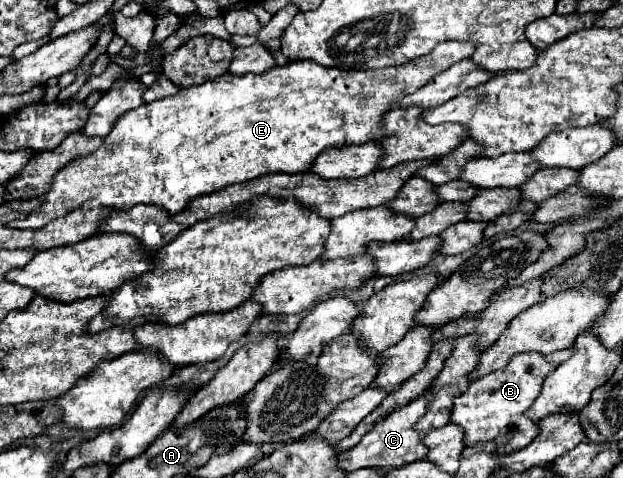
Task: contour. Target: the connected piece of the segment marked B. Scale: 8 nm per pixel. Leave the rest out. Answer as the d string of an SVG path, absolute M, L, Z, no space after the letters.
M518 353L514 355L504 369L488 373L478 381L472 381L468 391L454 399L450 421L464 427L466 445L474 445L478 441L494 441L496 449L502 453L510 453L528 445L538 433L538 421L526 417L526 411L538 397L544 379L554 373L558 365L550 363L542 353Z

